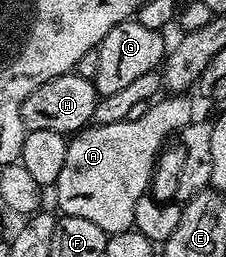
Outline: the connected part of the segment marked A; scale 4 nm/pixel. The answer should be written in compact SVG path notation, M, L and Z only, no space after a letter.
M173 93L165 97L169 99L158 98L156 101L150 102L147 113L139 121L124 119L111 125L99 123L76 132L69 139L67 161L63 161L63 169L59 172L55 184L57 203L61 206L60 214L84 217L87 221L99 225L99 229L103 229L108 236L134 230L135 205L138 203L139 197L143 197L150 190L149 182L153 179L153 166L157 163L157 154L160 153L165 138L172 131L180 132L194 122L193 103L188 99L189 97L185 93Z

